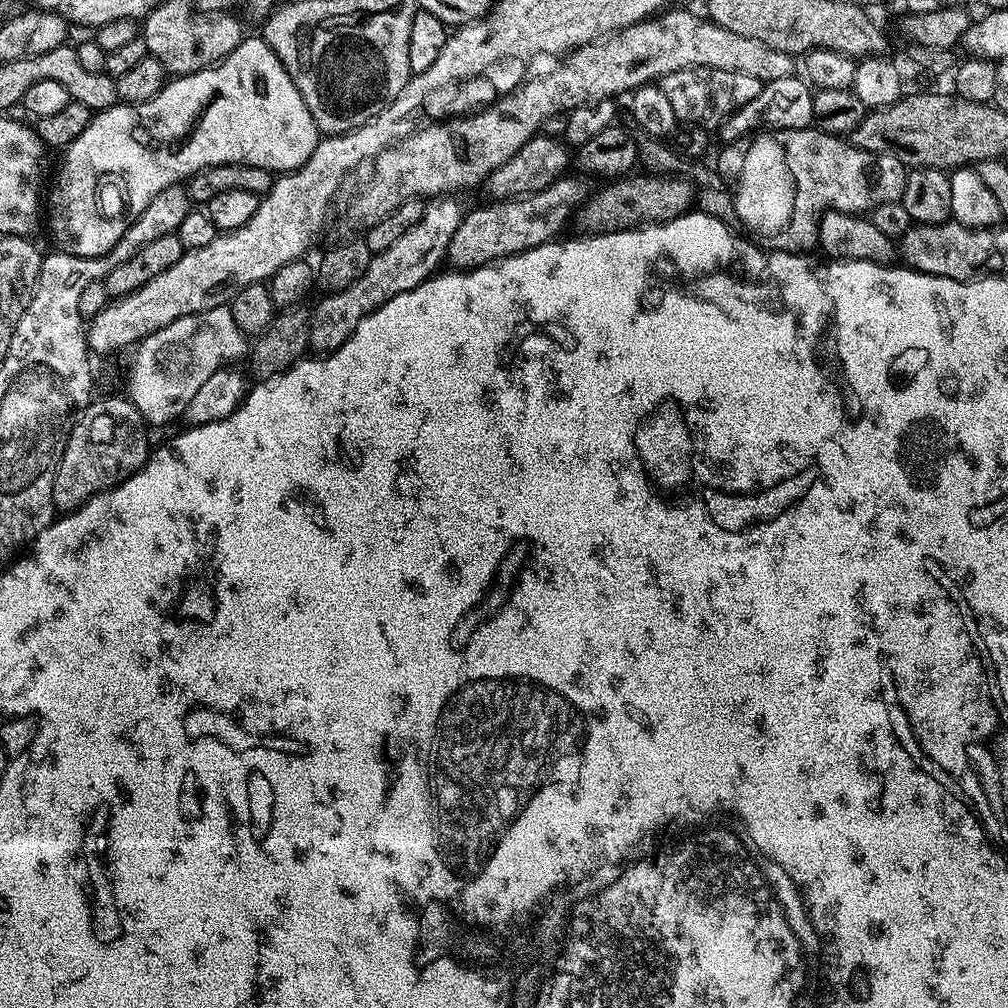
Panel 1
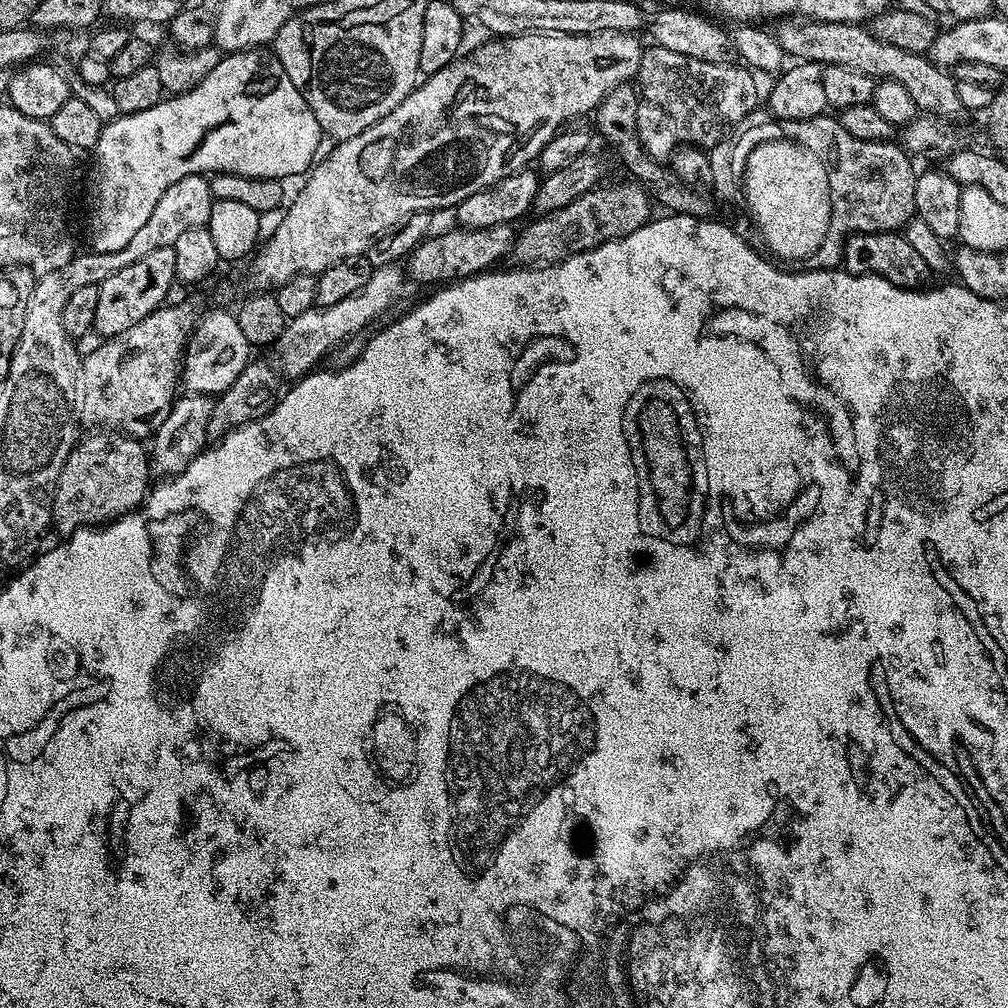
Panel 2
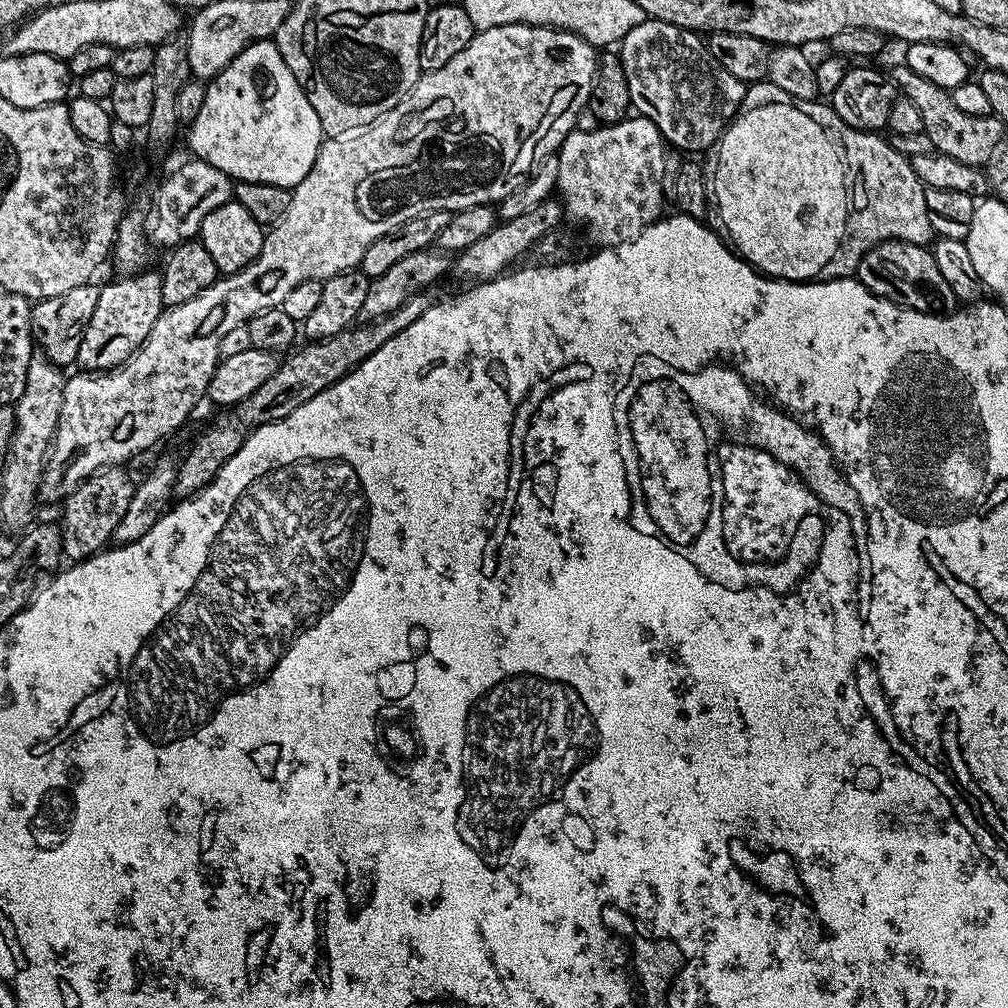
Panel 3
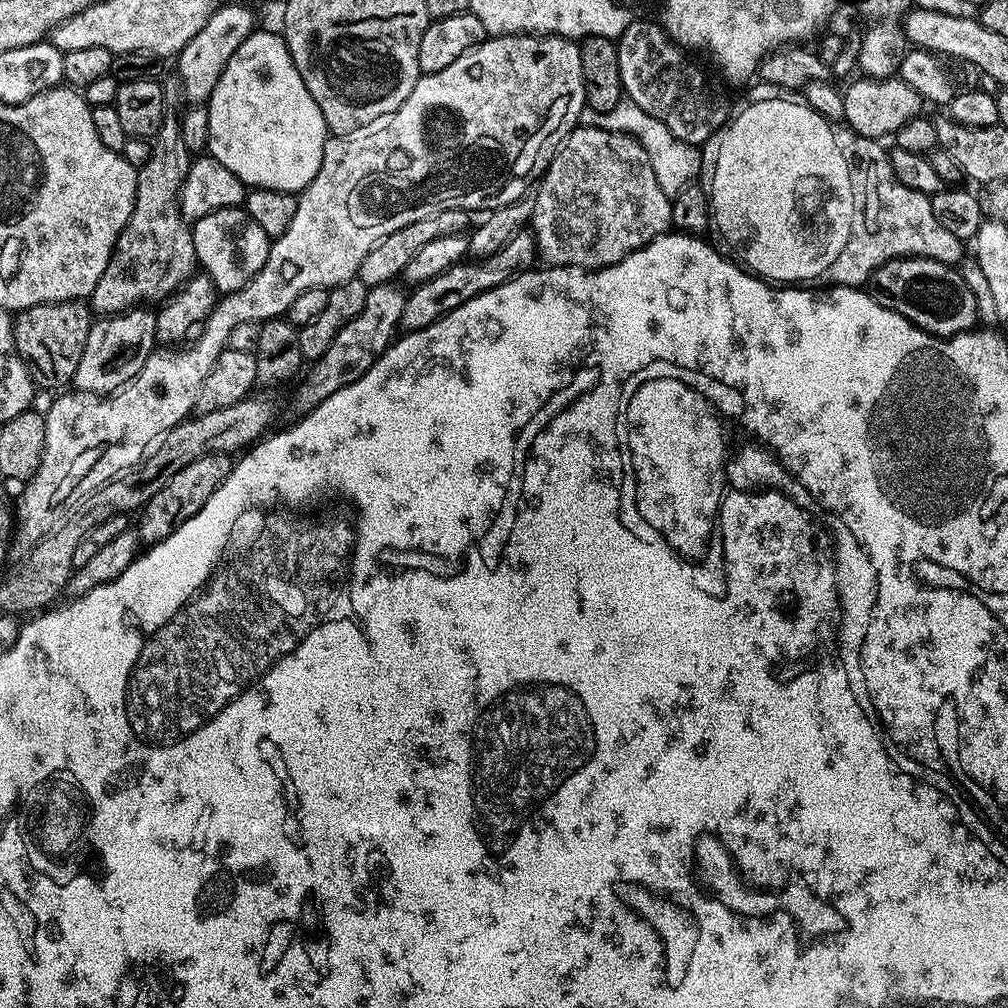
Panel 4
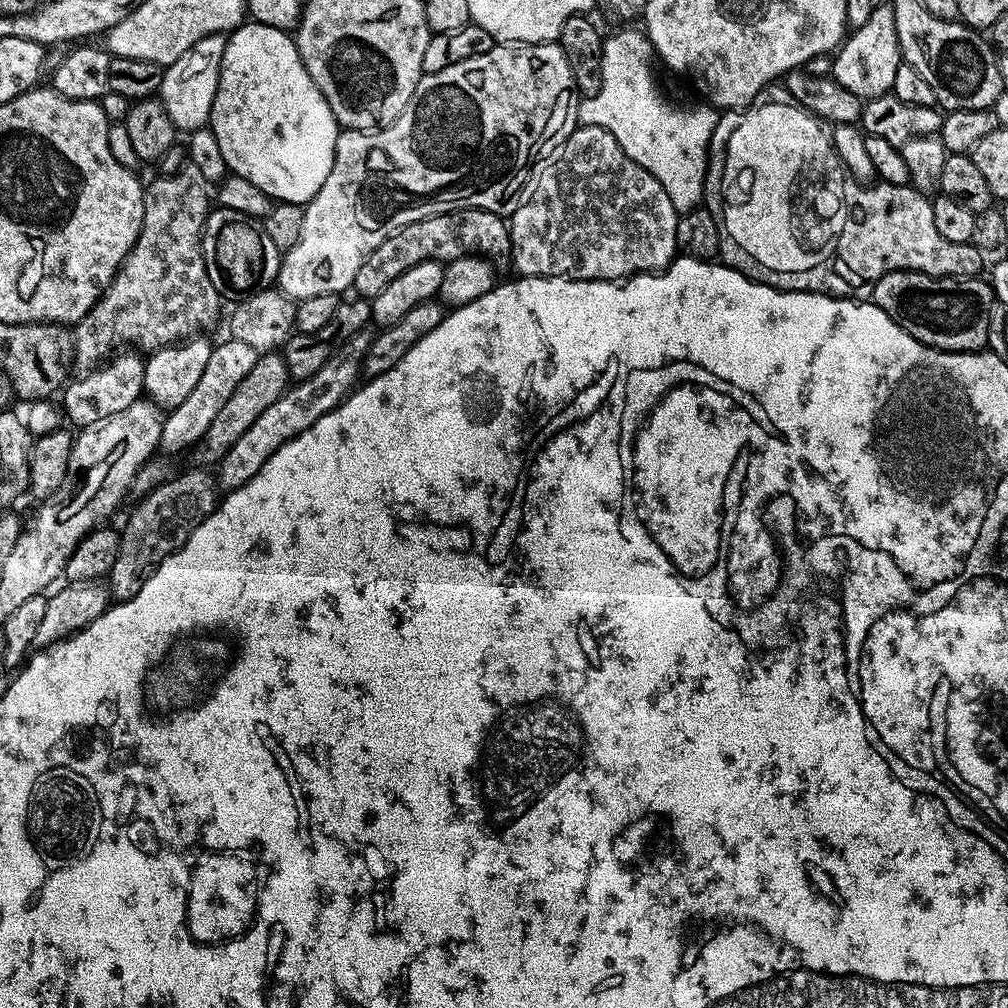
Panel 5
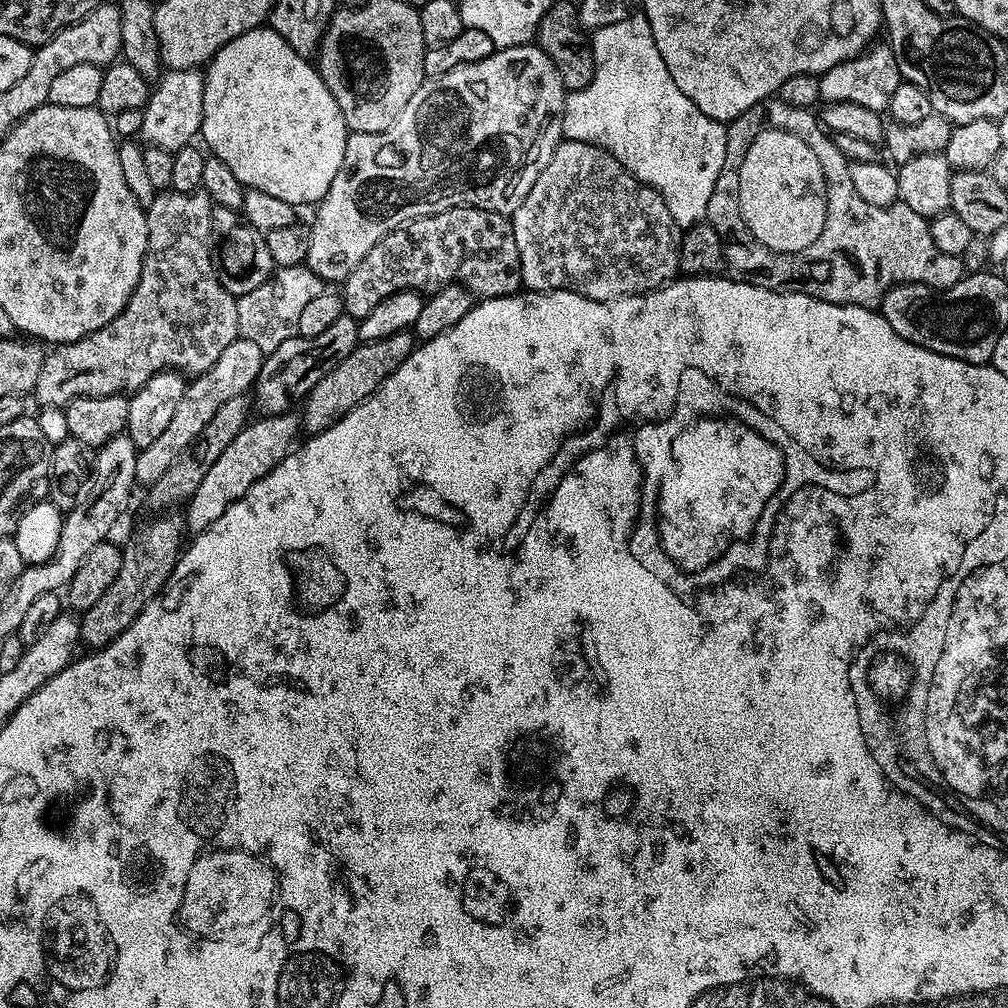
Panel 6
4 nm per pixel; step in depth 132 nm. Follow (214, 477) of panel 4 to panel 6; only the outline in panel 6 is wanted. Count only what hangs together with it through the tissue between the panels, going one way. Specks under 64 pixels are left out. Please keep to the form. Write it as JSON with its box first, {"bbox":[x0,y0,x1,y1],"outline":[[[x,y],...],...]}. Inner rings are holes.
{"bbox":[79,510,186,650],"outline":[[[164,510],[153,516],[156,517],[146,521],[141,532],[123,541],[122,570],[118,570],[118,578],[114,578],[106,594],[79,617],[80,639],[85,645],[89,644],[89,649],[99,650],[117,640],[134,618],[138,618],[140,611],[162,591],[168,575],[176,568],[182,551],[180,539],[186,535],[185,517],[176,510]]]}

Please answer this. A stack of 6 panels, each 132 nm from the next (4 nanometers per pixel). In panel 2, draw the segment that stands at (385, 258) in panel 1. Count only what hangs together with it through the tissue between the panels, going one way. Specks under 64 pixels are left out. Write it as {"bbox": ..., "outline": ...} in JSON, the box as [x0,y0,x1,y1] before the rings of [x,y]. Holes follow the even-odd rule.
{"bbox":[274,264,406,382],"outline":[[[387,264],[381,268],[373,268],[366,286],[350,298],[342,298],[342,302],[334,302],[334,306],[317,307],[306,310],[306,314],[298,314],[287,321],[284,333],[277,338],[274,345],[276,356],[280,359],[279,367],[286,373],[289,381],[295,382],[301,376],[307,376],[317,367],[316,364],[325,359],[328,353],[336,348],[343,340],[361,333],[371,320],[376,319],[386,311],[400,296],[404,288],[406,272],[400,264]]]}

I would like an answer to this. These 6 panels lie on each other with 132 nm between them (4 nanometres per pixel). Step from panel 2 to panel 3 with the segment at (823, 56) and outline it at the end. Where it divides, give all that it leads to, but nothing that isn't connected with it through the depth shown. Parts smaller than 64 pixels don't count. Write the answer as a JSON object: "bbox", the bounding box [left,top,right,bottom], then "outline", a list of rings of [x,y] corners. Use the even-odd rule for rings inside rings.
{"bbox":[890,66,1002,168],"outline":[[[906,66],[899,67],[890,72],[891,79],[902,93],[903,99],[914,102],[914,107],[921,112],[923,131],[930,142],[934,142],[936,152],[958,158],[958,162],[966,162],[966,166],[971,168],[987,165],[988,159],[994,154],[994,146],[1002,138],[1002,125],[998,117],[962,114],[962,110],[954,106],[954,98],[949,89],[934,86],[934,82],[919,77]]]}

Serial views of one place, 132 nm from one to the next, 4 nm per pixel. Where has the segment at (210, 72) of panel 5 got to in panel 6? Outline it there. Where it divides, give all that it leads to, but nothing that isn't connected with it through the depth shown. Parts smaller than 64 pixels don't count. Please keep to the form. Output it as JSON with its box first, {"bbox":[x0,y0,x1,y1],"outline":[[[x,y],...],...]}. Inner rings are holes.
{"bbox":[139,68,203,154],"outline":[[[194,68],[165,71],[160,79],[155,81],[148,102],[143,107],[144,117],[139,139],[145,145],[155,146],[173,154],[191,145],[200,136],[203,93],[203,71]]]}

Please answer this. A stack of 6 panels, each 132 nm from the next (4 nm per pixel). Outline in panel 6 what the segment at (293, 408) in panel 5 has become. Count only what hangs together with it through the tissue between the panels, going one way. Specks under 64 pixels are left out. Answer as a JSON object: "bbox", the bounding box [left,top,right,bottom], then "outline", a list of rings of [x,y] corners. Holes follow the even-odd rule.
{"bbox":[185,410,302,534],"outline":[[[289,410],[277,416],[261,415],[260,420],[253,419],[244,425],[238,438],[234,438],[234,442],[230,442],[230,446],[222,450],[218,462],[210,466],[206,478],[202,478],[201,485],[186,502],[185,527],[191,533],[199,534],[214,526],[214,522],[218,522],[218,518],[226,514],[231,504],[238,502],[238,498],[242,498],[267,472],[271,472],[280,465],[281,460],[287,458],[297,443],[296,435],[301,435],[302,432],[301,417],[294,413],[295,411]]]}

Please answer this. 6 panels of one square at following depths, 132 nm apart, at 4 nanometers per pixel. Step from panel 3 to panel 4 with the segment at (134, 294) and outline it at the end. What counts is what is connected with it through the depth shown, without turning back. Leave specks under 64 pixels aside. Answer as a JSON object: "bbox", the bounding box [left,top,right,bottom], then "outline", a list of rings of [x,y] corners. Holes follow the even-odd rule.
{"bbox":[75,306,156,396],"outline":[[[141,306],[118,316],[97,319],[86,338],[86,350],[78,358],[75,387],[82,392],[106,396],[120,391],[146,366],[154,351],[156,312]]]}

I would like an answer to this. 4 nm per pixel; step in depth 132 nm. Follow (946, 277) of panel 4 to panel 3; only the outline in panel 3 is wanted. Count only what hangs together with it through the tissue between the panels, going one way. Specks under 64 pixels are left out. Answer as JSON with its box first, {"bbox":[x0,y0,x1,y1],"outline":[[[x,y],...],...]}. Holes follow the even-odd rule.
{"bbox":[854,240,958,314],"outline":[[[887,240],[875,244],[862,262],[858,262],[854,276],[862,286],[866,286],[866,290],[905,308],[947,314],[958,307],[958,299],[950,283],[946,282],[931,251],[923,244],[911,244],[905,240]]]}

